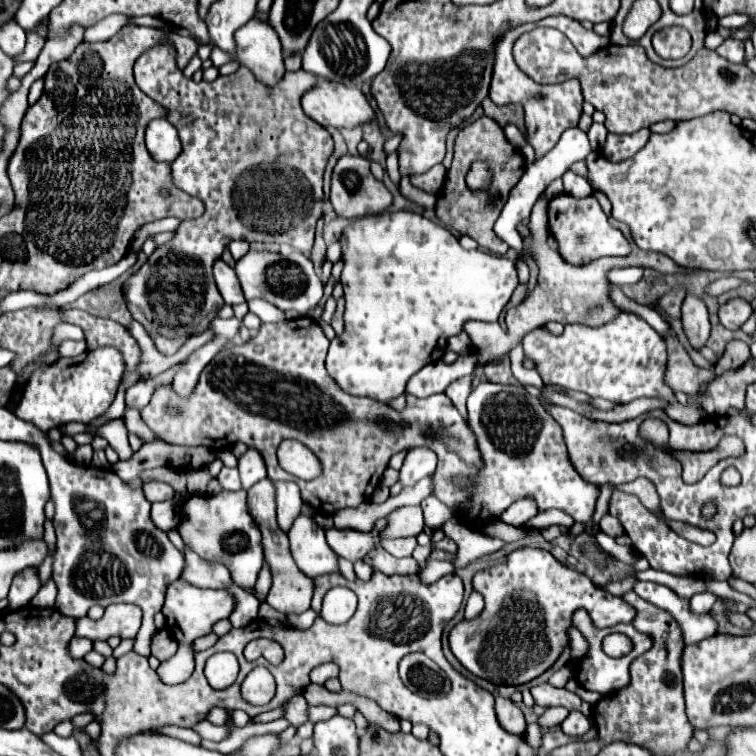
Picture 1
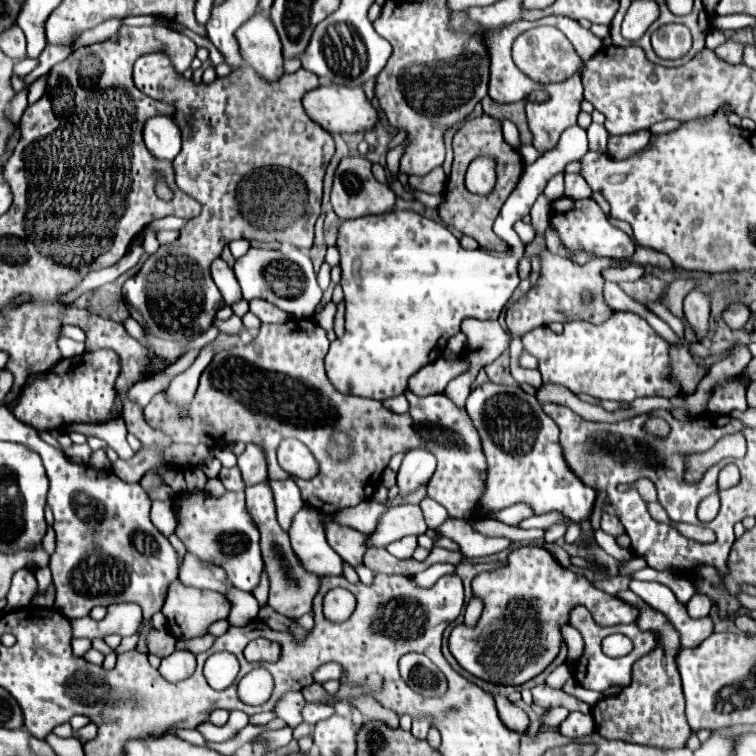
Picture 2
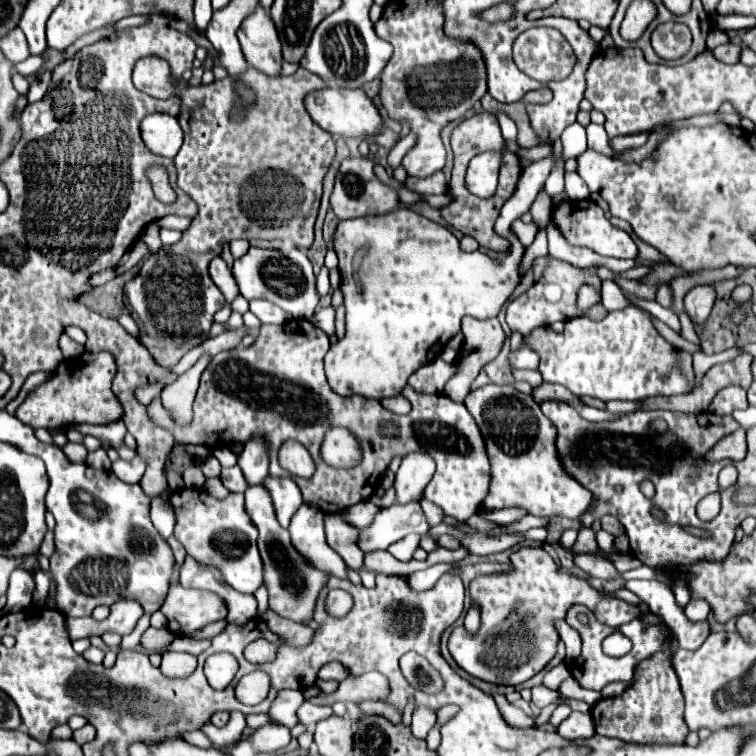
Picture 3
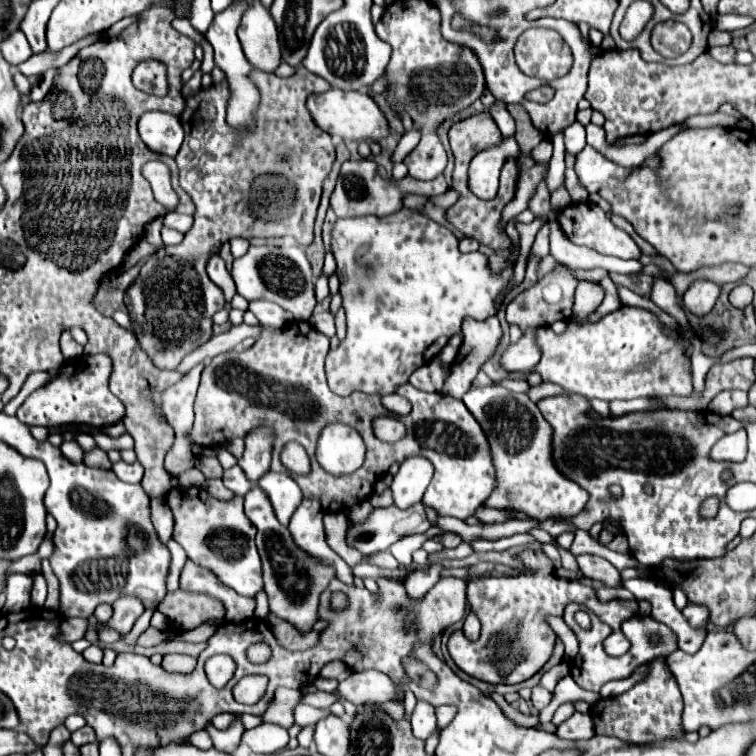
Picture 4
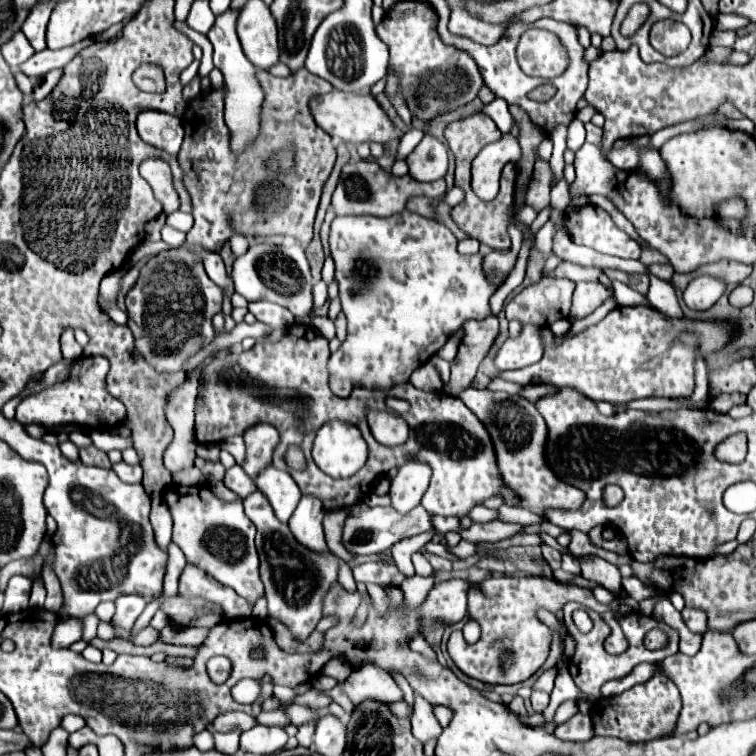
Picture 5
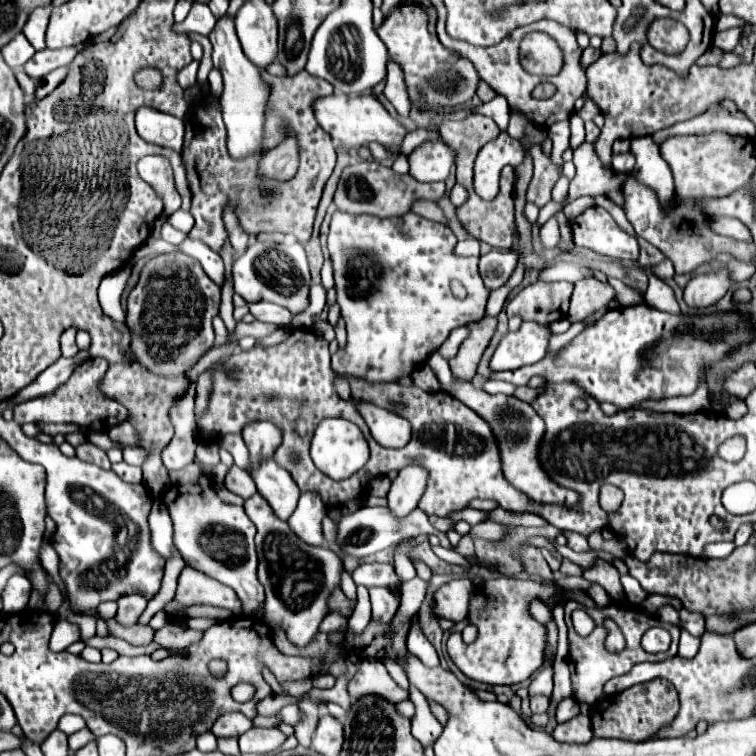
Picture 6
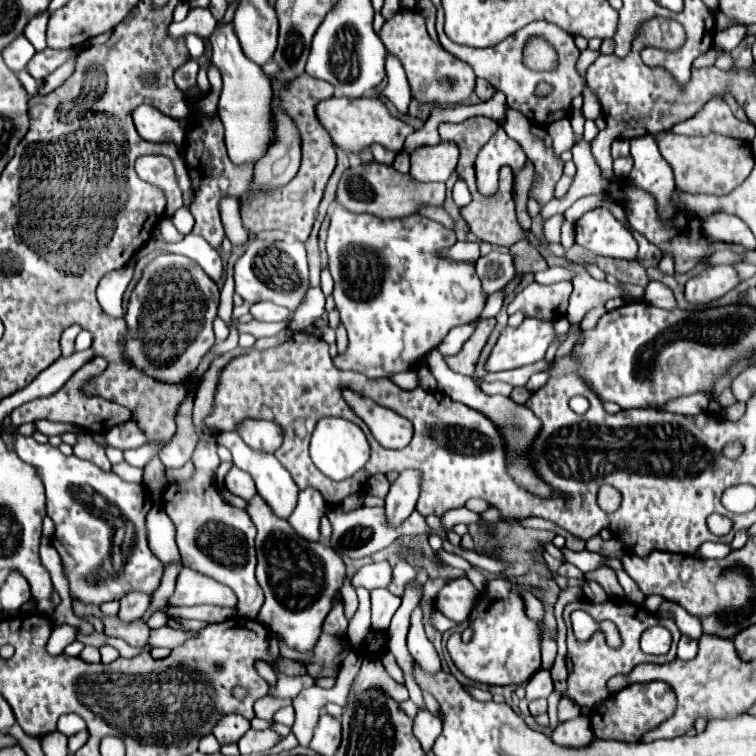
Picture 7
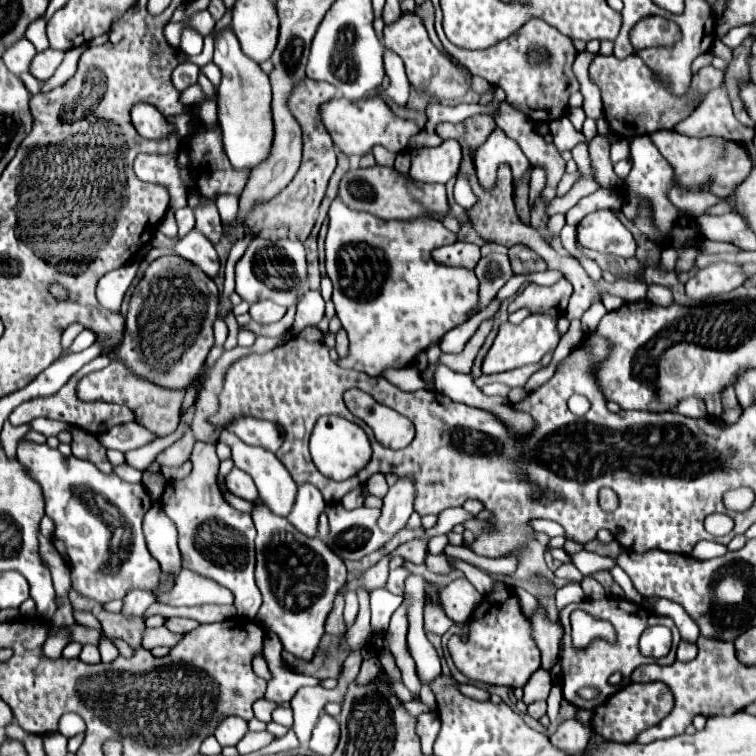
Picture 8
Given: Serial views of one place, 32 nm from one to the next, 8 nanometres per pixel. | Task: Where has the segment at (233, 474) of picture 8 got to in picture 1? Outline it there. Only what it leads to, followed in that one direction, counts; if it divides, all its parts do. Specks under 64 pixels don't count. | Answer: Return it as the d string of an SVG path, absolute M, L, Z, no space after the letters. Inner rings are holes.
M222 468L220 474L216 476L216 480L220 482L220 486L224 490L240 490L240 476L238 476L238 468Z

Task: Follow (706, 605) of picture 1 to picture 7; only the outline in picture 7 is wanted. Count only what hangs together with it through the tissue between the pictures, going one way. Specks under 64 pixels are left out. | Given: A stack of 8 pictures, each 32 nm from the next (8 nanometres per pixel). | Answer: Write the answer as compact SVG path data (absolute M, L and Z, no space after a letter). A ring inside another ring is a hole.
M664 602L664 604L660 606L660 612L664 612L664 610L674 612L674 616L676 616L676 626L680 628L682 634L688 634L690 638L700 638L700 636L702 636L700 618L690 616L688 612L684 612L682 606L678 606L678 604L674 604L674 602Z

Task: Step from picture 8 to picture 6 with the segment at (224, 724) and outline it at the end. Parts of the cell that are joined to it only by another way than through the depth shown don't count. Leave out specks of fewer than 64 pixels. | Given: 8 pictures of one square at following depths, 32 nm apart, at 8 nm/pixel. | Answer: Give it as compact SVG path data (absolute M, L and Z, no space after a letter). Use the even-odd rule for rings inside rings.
M230 712L230 714L222 714L214 722L212 732L216 736L240 736L248 728L252 728L252 720L248 716L244 716L242 712Z

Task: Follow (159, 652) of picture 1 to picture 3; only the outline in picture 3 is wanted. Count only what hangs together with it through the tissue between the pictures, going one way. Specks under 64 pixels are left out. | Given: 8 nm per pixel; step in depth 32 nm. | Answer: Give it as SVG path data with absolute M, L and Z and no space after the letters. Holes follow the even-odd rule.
M148 628L140 640L140 644L146 648L146 650L164 650L168 648L172 642L174 642L176 636L172 636L172 632L168 632L168 628Z

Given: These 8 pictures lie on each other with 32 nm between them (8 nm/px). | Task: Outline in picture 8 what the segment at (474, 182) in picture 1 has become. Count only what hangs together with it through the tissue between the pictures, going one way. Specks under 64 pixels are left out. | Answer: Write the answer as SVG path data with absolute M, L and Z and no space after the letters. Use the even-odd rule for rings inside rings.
M496 128L496 132L492 132L492 136L478 148L474 166L476 172L496 172L500 162L506 162L512 168L514 180L520 180L520 176L530 168L530 162L520 146L500 128Z

